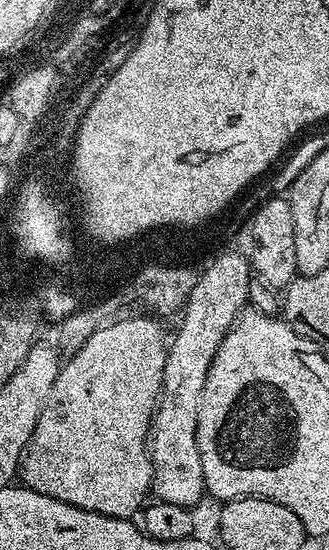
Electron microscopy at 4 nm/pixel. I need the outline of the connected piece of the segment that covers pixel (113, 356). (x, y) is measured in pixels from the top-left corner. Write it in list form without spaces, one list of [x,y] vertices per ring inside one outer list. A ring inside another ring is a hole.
[[[129,314],[90,335],[76,353],[61,363],[58,378],[50,386],[50,398],[46,398],[42,414],[38,414],[32,441],[20,462],[18,480],[23,487],[82,510],[123,520],[135,517],[135,512],[137,515],[145,507],[152,490],[152,416],[160,403],[170,343],[169,333],[164,333],[159,322],[148,314]]]

